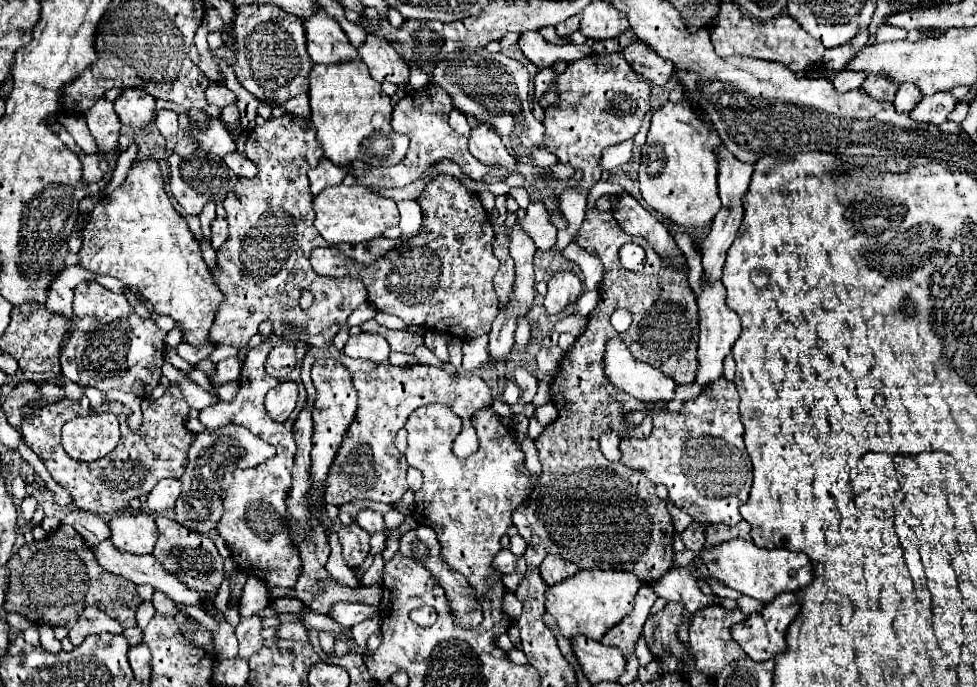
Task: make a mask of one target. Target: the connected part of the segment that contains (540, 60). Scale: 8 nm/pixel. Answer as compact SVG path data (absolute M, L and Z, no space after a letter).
M523 32L519 36L517 46L525 54L525 58L529 62L533 62L537 68L553 66L557 60L565 60L569 64L569 62L581 60L581 58L591 54L591 48L587 44L581 44L581 46L577 46L577 44L555 46L555 44L549 44L539 32Z

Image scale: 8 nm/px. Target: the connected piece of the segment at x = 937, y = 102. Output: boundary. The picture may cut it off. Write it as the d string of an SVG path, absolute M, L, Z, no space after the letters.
M939 92L933 96L921 98L917 102L917 106L909 112L909 118L915 122L939 126L941 122L947 120L947 116L953 108L955 108L955 98L951 96L951 92Z

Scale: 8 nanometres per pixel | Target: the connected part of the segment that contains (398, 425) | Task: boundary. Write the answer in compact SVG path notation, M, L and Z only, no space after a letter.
M389 360L377 364L373 372L355 372L353 386L359 392L359 408L335 454L325 486L325 502L335 506L343 506L351 500L381 500L386 504L401 500L409 489L406 481L407 462L405 456L393 446L393 438L405 426L409 414L419 406L429 402L443 402L453 412L457 412L463 420L463 426L467 426L471 424L471 418L477 410L491 406L493 402L489 386L475 374L449 374L437 366L401 368L389 364Z

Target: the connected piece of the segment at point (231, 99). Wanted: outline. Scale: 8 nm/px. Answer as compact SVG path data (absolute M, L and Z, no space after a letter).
M209 86L205 94L207 94L207 104L215 104L219 108L237 102L237 96L227 86Z

